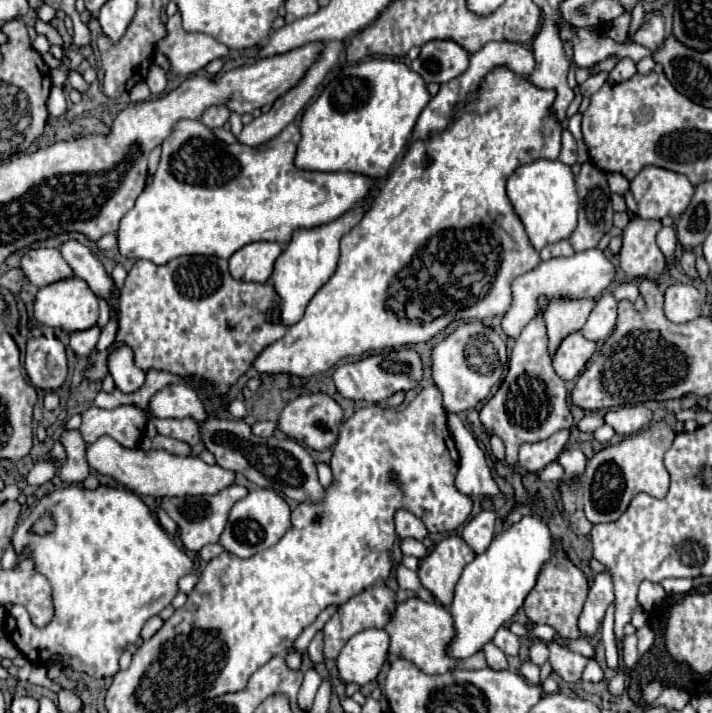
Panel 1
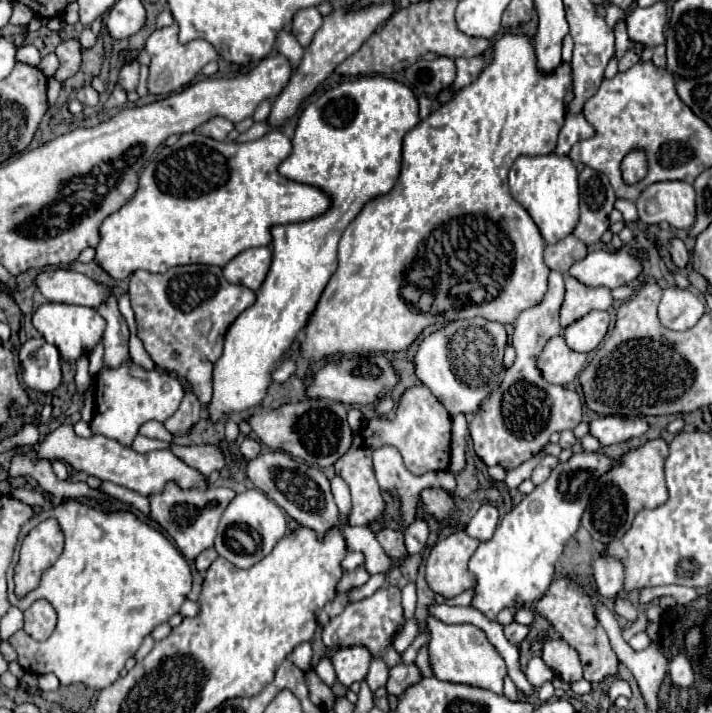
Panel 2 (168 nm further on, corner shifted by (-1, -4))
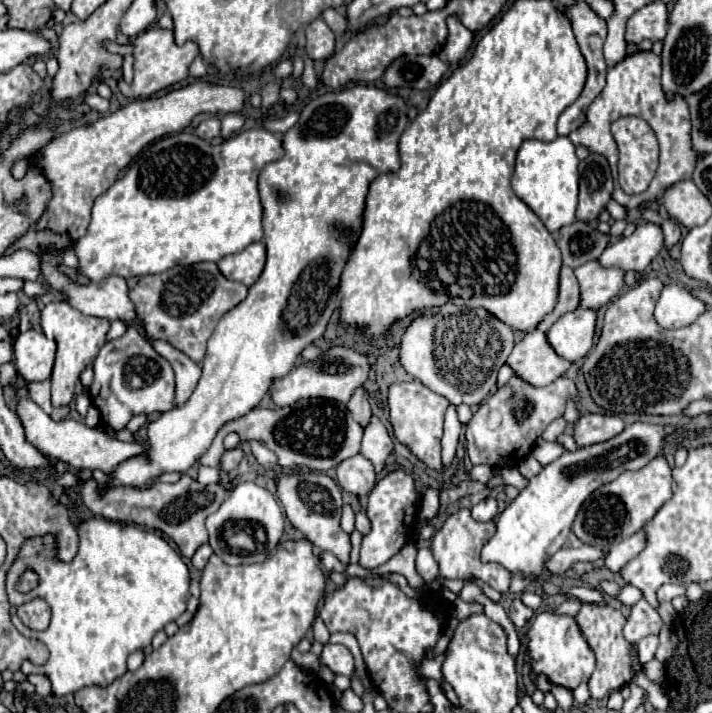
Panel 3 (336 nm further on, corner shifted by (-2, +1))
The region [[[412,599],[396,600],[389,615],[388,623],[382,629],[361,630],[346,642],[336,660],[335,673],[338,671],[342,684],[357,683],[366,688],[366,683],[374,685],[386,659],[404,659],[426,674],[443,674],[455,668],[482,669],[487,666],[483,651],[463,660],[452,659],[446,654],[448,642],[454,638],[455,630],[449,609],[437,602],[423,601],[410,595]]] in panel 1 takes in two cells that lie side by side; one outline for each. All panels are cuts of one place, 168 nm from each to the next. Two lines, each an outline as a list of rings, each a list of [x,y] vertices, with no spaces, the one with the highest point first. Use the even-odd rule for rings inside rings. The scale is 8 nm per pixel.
[[[410,595],[412,599],[396,600],[394,609],[389,615],[388,623],[383,627],[392,644],[391,655],[404,659],[426,674],[443,674],[455,668],[482,669],[487,666],[483,651],[463,660],[452,659],[446,654],[448,642],[454,638],[455,630],[449,609],[437,602],[423,601],[420,597]]]
[[[383,628],[361,630],[344,645],[335,662],[335,673],[338,671],[342,684],[374,685],[386,659],[391,659],[391,651],[389,635]]]

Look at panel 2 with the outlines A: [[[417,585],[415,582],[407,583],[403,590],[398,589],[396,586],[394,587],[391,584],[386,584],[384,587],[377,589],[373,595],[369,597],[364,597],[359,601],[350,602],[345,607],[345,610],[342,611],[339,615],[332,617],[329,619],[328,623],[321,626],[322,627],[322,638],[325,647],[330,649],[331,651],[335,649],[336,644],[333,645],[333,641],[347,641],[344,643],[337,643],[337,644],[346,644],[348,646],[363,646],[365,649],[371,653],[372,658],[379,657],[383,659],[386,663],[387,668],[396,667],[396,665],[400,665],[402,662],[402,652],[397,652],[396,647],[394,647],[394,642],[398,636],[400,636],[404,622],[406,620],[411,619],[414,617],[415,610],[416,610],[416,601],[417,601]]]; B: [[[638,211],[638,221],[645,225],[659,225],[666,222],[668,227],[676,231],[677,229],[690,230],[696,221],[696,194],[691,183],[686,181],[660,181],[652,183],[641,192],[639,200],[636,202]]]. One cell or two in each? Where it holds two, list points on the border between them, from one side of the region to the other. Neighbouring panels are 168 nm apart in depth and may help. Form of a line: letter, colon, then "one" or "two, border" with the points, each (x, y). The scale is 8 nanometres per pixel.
A: two, border (401, 590), (401, 607), (405, 620)
B: one

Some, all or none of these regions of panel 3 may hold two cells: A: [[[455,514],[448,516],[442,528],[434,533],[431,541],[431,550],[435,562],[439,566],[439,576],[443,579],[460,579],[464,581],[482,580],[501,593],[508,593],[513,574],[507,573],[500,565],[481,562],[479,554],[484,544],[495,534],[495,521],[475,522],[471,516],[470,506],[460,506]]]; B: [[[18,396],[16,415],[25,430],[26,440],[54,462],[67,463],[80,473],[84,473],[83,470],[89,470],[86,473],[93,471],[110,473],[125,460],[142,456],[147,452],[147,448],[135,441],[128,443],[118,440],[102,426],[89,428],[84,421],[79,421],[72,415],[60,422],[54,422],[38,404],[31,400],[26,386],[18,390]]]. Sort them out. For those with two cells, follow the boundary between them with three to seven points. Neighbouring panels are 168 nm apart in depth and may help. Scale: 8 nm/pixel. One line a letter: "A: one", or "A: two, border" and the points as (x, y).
A: one
B: one

